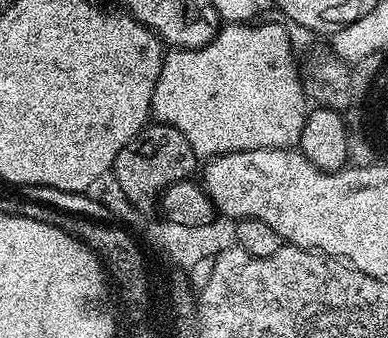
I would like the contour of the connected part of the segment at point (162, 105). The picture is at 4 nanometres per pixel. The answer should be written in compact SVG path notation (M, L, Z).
M227 23L225 26L219 27L218 33L212 38L212 42L202 48L175 48L165 53L165 63L162 65L162 79L160 81L160 94L156 94L152 98L150 110L153 119L157 123L167 124L176 130L180 130L180 134L184 134L184 138L188 138L192 150L200 158L213 158L223 156L229 152L260 150L261 148L294 148L297 145L300 134L304 130L304 122L308 111L308 97L302 88L299 65L294 65L296 52L290 42L287 25L285 23L282 23L283 25L262 23Z

